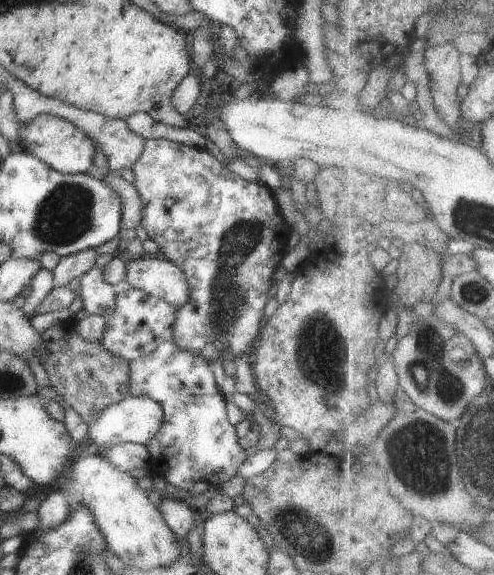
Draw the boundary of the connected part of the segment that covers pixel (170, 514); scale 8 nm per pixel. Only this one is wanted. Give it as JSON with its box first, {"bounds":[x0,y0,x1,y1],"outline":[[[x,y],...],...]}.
{"bounds":[158,497,195,540],"outline":[[[161,497],[158,505],[159,512],[163,514],[163,520],[174,532],[178,539],[185,540],[191,533],[191,528],[195,526],[195,509],[189,508],[184,500],[175,500],[172,497]]]}

